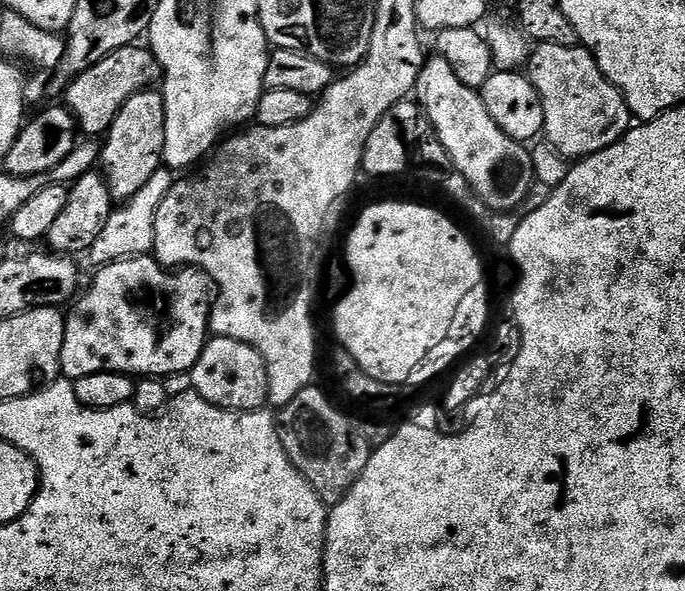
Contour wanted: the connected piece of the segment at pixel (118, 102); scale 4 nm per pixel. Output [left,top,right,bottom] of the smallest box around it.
[66,46,161,138]

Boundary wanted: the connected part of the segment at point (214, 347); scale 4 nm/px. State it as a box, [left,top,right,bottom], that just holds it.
[192,336,268,412]

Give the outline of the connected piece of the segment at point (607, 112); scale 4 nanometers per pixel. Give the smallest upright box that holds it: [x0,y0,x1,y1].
[526,42,634,162]

